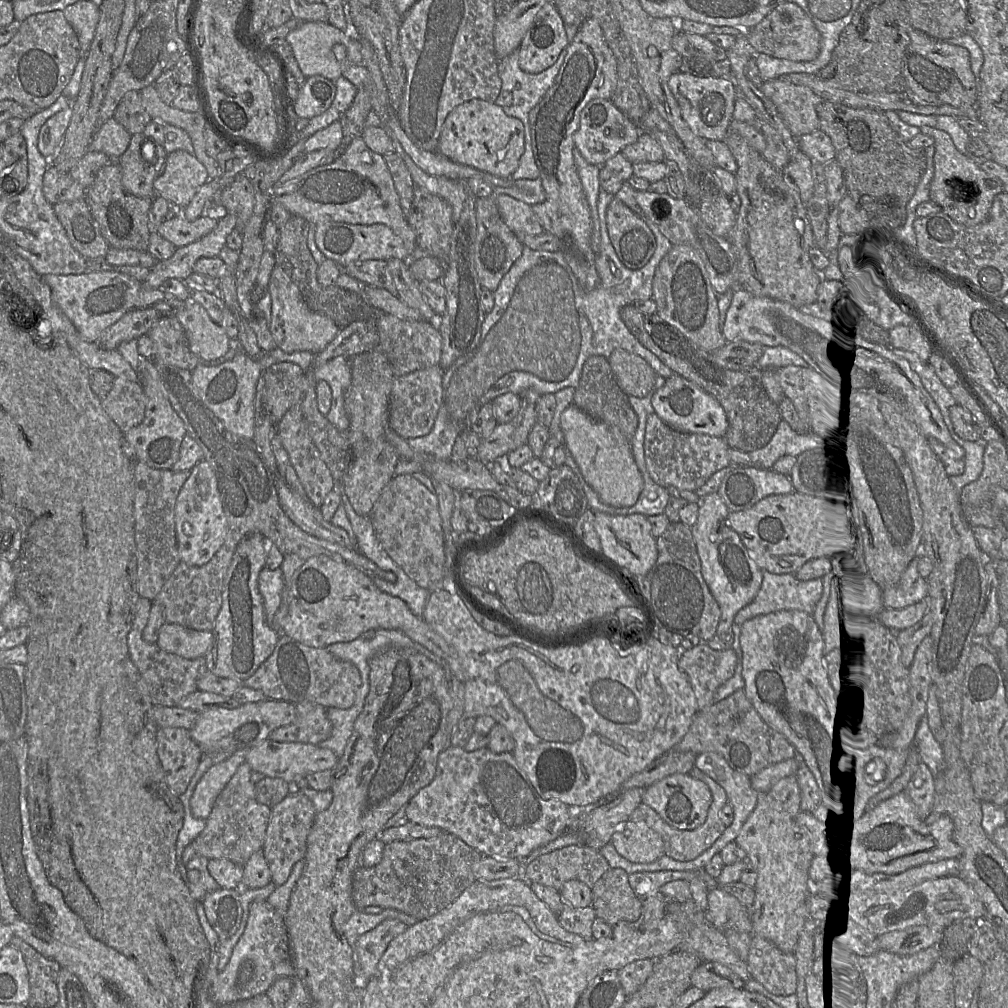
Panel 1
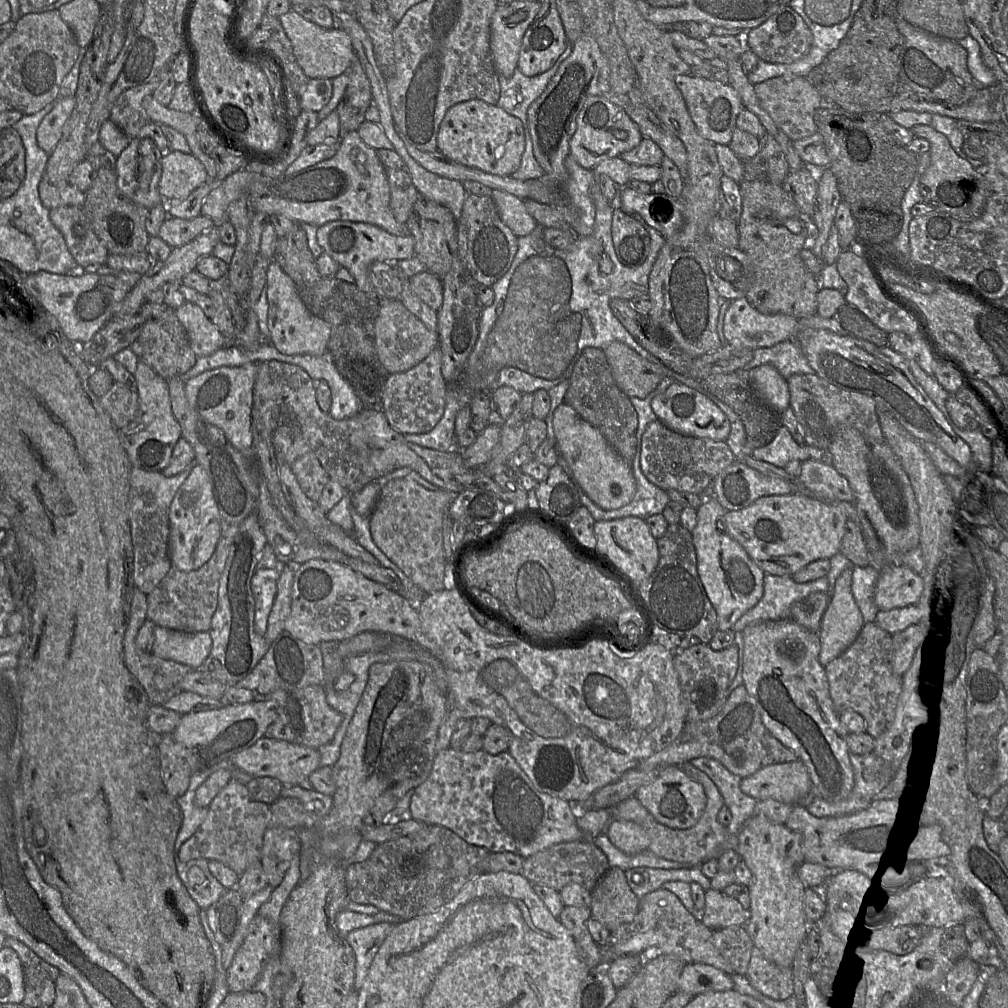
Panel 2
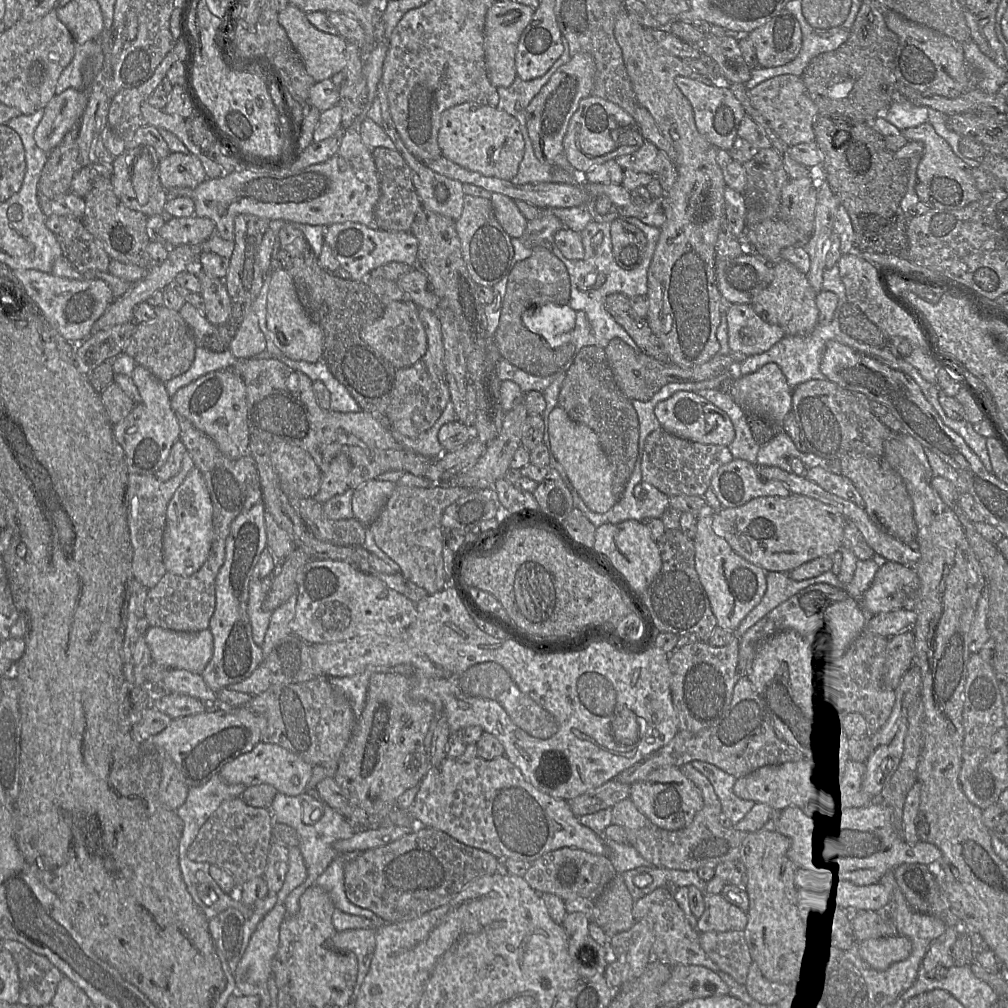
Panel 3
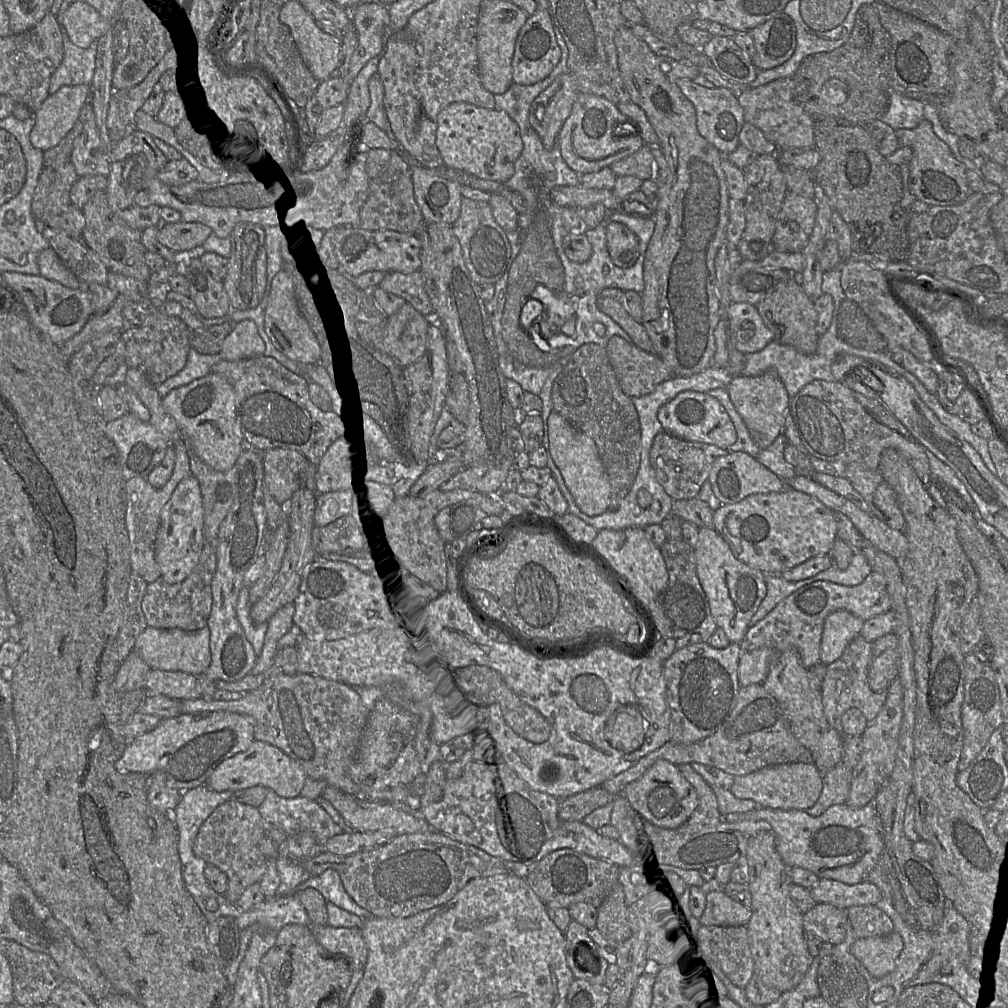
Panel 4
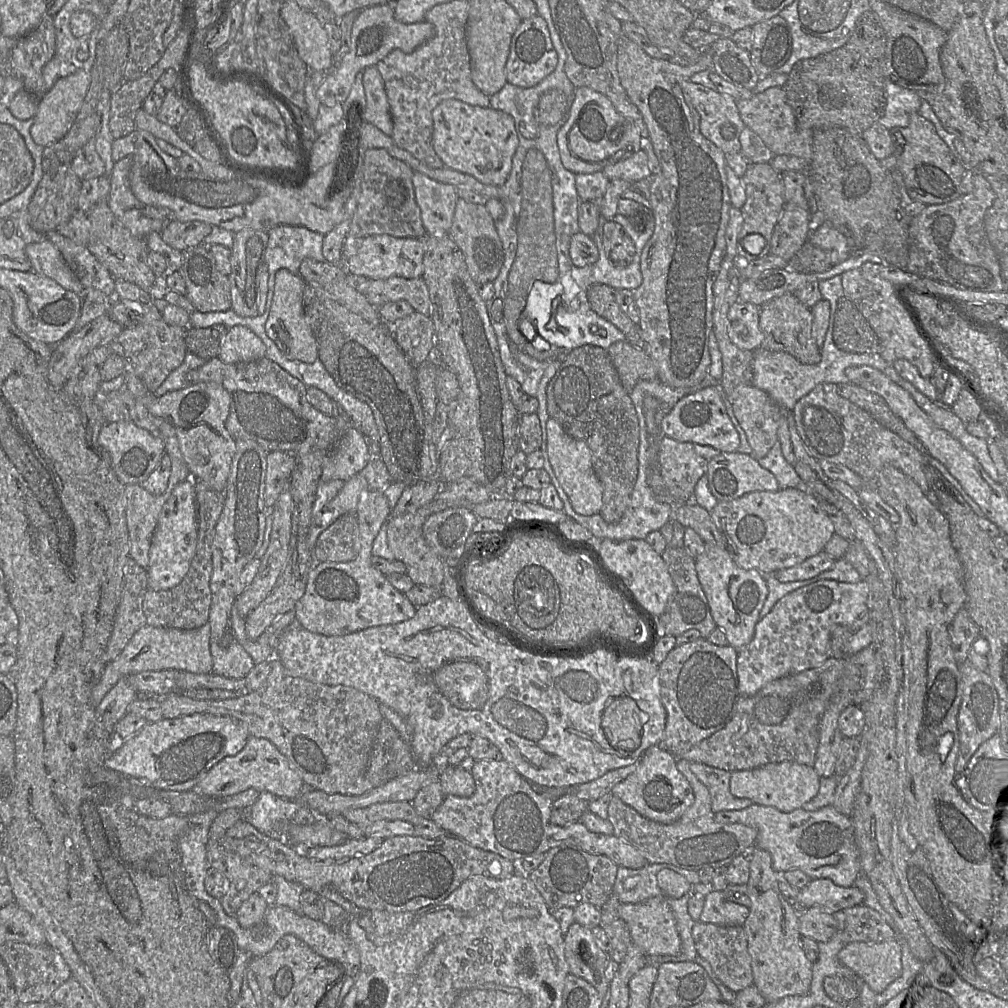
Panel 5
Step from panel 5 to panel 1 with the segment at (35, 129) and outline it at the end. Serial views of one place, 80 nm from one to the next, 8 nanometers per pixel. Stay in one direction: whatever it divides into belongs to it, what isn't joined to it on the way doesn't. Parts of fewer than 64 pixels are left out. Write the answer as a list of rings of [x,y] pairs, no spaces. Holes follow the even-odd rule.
[[[68,107],[50,117],[40,128],[38,149],[46,158],[51,159],[58,151],[72,118],[72,107]]]

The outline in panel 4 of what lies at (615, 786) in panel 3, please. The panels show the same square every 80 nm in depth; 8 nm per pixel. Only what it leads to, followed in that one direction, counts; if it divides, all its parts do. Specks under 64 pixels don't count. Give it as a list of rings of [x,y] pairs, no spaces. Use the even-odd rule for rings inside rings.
[[[602,786],[592,787],[561,799],[558,815],[562,820],[581,821],[595,809],[612,801],[613,798],[614,796]]]

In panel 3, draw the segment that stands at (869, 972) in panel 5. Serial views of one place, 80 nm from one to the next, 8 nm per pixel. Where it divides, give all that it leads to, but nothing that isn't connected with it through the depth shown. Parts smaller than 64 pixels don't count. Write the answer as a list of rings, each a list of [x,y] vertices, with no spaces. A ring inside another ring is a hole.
[[[901,935],[869,938],[859,942],[859,955],[871,968],[883,971],[905,959],[911,952],[911,941]]]

